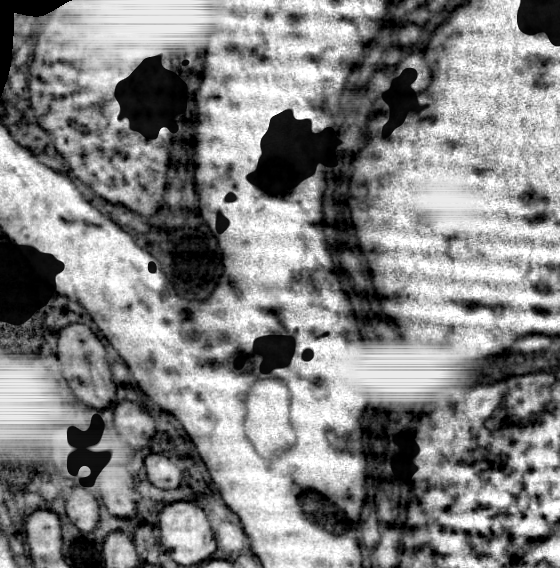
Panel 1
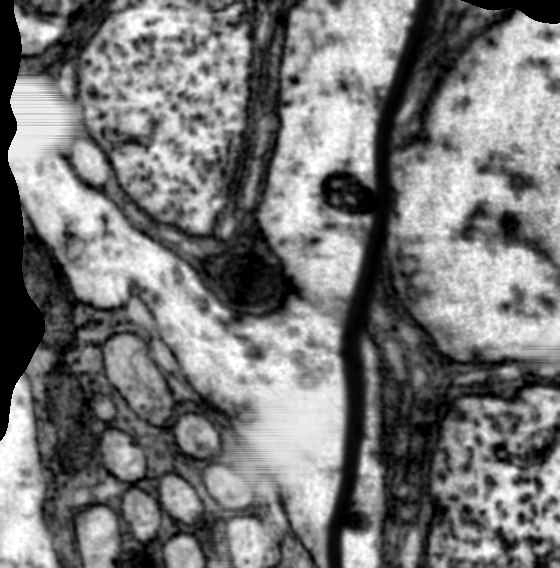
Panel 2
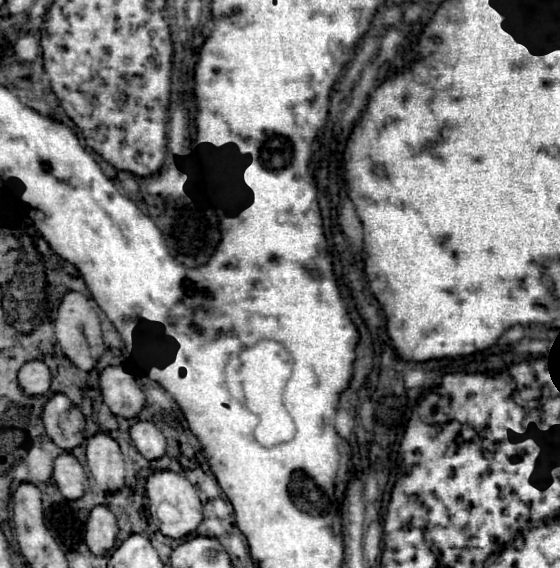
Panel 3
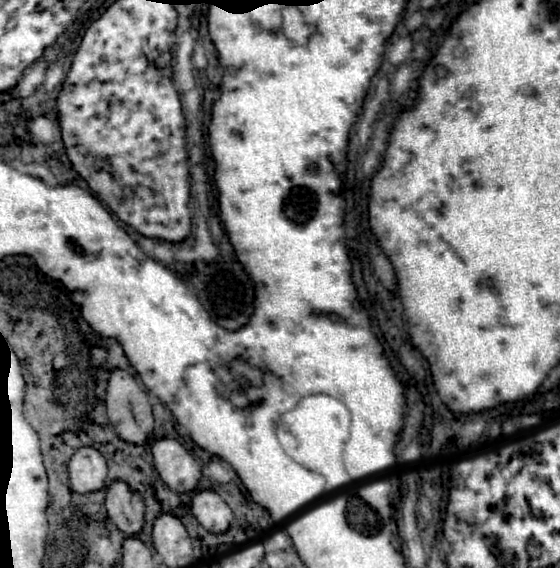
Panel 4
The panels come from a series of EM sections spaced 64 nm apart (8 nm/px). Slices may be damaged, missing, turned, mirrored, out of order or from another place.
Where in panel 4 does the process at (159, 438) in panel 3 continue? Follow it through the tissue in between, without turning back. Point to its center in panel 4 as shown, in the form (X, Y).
(214, 514)

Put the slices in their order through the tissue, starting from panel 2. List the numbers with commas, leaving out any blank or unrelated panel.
2, 1, 3, 4

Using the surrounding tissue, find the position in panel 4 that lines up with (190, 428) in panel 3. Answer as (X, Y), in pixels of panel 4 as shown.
(254, 498)

